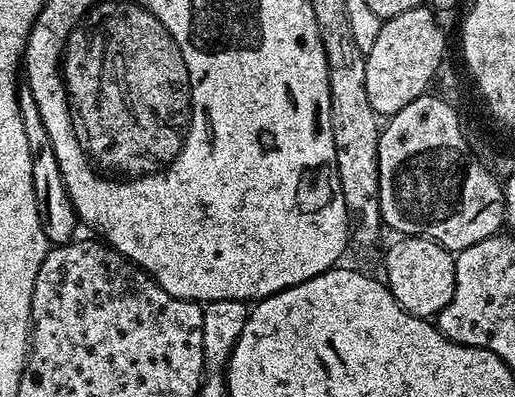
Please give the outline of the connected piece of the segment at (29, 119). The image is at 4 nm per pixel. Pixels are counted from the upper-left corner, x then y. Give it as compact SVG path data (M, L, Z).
M25 82L20 83L17 87L17 102L21 110L21 118L25 122L25 138L29 138L33 190L37 198L37 214L41 222L41 230L45 230L48 245L70 244L76 235L75 207L65 190L65 182L61 178L61 170L57 166L57 158L53 154L53 142L49 138L49 130L45 130L45 122L41 122L41 110L37 110L33 90Z

